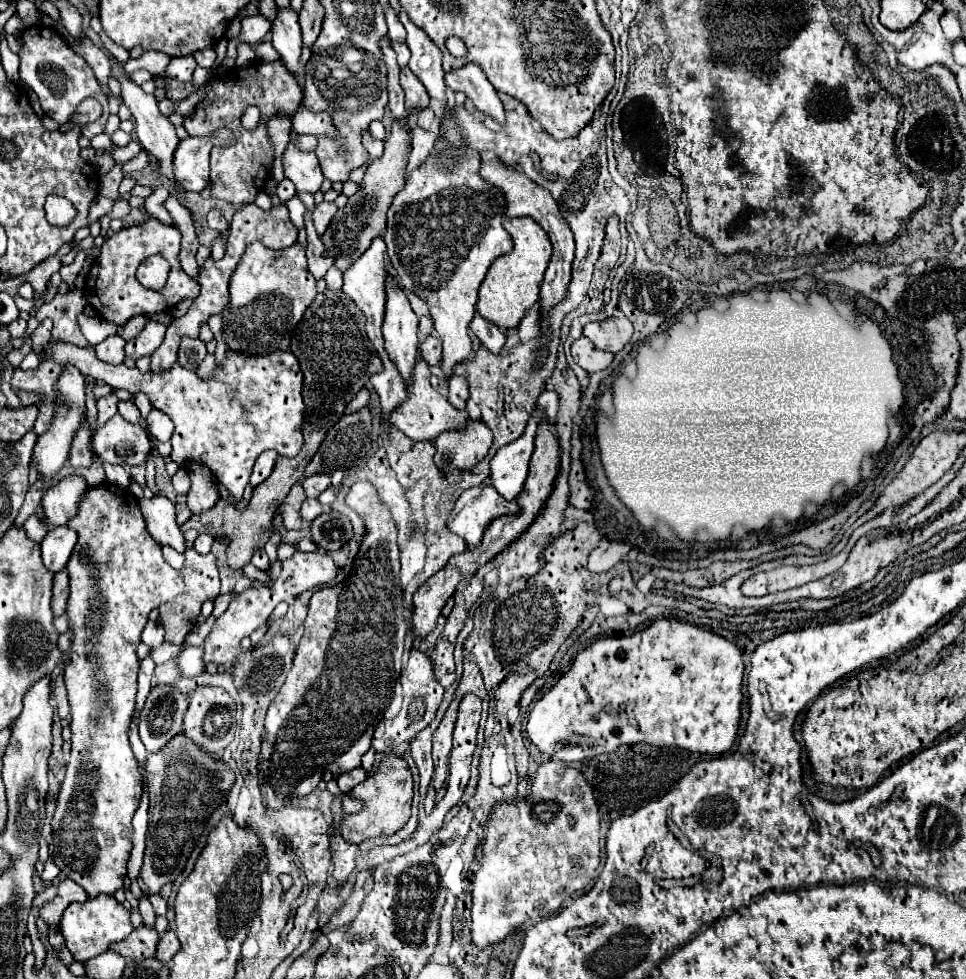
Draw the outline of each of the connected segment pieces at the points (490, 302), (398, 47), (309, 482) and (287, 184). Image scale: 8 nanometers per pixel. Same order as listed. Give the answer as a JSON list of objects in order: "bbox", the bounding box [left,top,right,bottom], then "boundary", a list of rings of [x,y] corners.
[{"bbox":[476,218,552,332],"boundary":[[[508,218],[504,220],[504,228],[514,240],[514,250],[506,256],[500,256],[488,270],[480,292],[478,292],[478,304],[476,312],[482,318],[488,318],[488,322],[496,324],[502,332],[508,332],[510,328],[516,328],[522,318],[528,314],[528,310],[538,300],[538,288],[544,278],[544,270],[548,266],[552,246],[544,230],[534,220],[528,218]]]},{"bbox":[392,42,410,68],"boundary":[[[392,42],[392,48],[394,48],[396,56],[398,56],[398,66],[400,66],[400,68],[408,66],[408,60],[410,60],[410,50],[408,50],[408,46],[406,46],[406,44],[400,44],[400,42]]]},{"bbox":[302,474,330,498],"boundary":[[[314,474],[314,476],[308,476],[302,482],[306,498],[318,498],[328,486],[330,486],[330,476],[328,474]]]},{"bbox":[276,178,296,202],"boundary":[[[284,178],[284,180],[278,184],[276,194],[280,196],[280,200],[282,200],[282,202],[286,202],[288,198],[292,198],[292,196],[296,194],[296,188],[294,188],[294,184],[292,184],[290,180],[286,180],[286,178]]]}]

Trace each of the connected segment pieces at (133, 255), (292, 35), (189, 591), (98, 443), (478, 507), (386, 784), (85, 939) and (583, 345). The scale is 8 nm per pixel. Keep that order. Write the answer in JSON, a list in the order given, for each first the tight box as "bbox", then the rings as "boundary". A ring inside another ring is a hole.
[{"bbox":[84,218,200,326],"boundary":[[[150,218],[150,220],[146,220],[146,222],[138,224],[138,226],[122,228],[122,232],[116,232],[110,238],[106,238],[106,242],[102,244],[102,254],[94,260],[92,270],[86,276],[84,296],[86,296],[86,300],[90,298],[88,304],[104,320],[108,320],[108,322],[112,322],[116,326],[124,326],[132,316],[162,312],[166,308],[176,306],[178,302],[182,302],[186,298],[194,300],[200,294],[200,284],[198,284],[198,280],[190,278],[180,268],[178,252],[180,252],[180,232],[178,232],[176,226],[168,226],[168,224],[162,224],[162,222]],[[152,254],[160,254],[172,266],[168,282],[160,292],[146,290],[136,280],[136,268],[140,266],[142,260],[146,260]]]},{"bbox":[272,6,302,80],"boundary":[[[292,6],[278,8],[278,14],[272,20],[272,46],[280,54],[286,68],[292,74],[296,74],[298,80],[302,80],[300,68],[298,68],[302,36],[300,36],[300,24],[298,24],[298,12]]]},{"bbox":[160,548,220,644],"boundary":[[[194,548],[184,552],[186,562],[182,566],[182,574],[184,574],[184,594],[176,596],[174,600],[162,604],[160,610],[160,624],[166,630],[166,642],[170,644],[182,644],[184,636],[194,628],[198,616],[200,616],[200,606],[206,600],[214,600],[220,592],[220,578],[218,578],[218,568],[216,568],[216,558],[214,554],[198,554]]]},{"bbox":[92,414,152,468],"boundary":[[[114,414],[94,432],[92,452],[102,462],[130,468],[136,464],[146,464],[146,458],[152,452],[152,444],[142,424],[130,424],[122,420],[120,414]]]},{"bbox":[448,486,520,546],"boundary":[[[492,486],[468,488],[456,500],[456,506],[448,518],[448,528],[462,536],[468,546],[478,546],[492,520],[518,512],[520,506],[504,500],[504,496],[500,496]]]},{"bbox":[330,754,412,844],"boundary":[[[388,754],[380,760],[376,770],[358,786],[354,786],[346,796],[364,802],[362,810],[356,814],[344,814],[342,810],[342,796],[334,798],[330,810],[334,818],[334,826],[340,836],[350,844],[362,844],[370,838],[386,838],[396,834],[410,818],[412,808],[412,772],[404,758],[396,754]]]},{"bbox":[60,896,134,962],"boundary":[[[96,896],[86,900],[84,904],[70,904],[60,920],[60,932],[64,936],[64,944],[78,962],[86,962],[110,950],[110,944],[128,938],[132,930],[134,928],[130,924],[130,910],[126,910],[114,896]]]},{"bbox":[572,338,614,374],"boundary":[[[578,338],[574,340],[572,344],[572,356],[576,360],[576,364],[580,368],[584,368],[588,374],[594,374],[594,372],[600,372],[600,370],[606,370],[612,360],[614,360],[614,354],[612,352],[604,352],[604,350],[598,350],[588,338]]]}]

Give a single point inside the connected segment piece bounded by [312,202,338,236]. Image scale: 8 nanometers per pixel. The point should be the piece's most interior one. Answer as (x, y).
(323, 213)

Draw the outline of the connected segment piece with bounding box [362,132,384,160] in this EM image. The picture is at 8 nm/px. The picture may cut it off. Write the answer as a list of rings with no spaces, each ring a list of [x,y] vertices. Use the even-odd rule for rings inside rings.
[[[364,132],[362,144],[364,144],[364,148],[370,152],[370,160],[376,160],[376,158],[382,156],[382,148],[384,148],[384,142],[382,142],[382,140],[372,140],[372,138],[368,136],[368,132]]]

